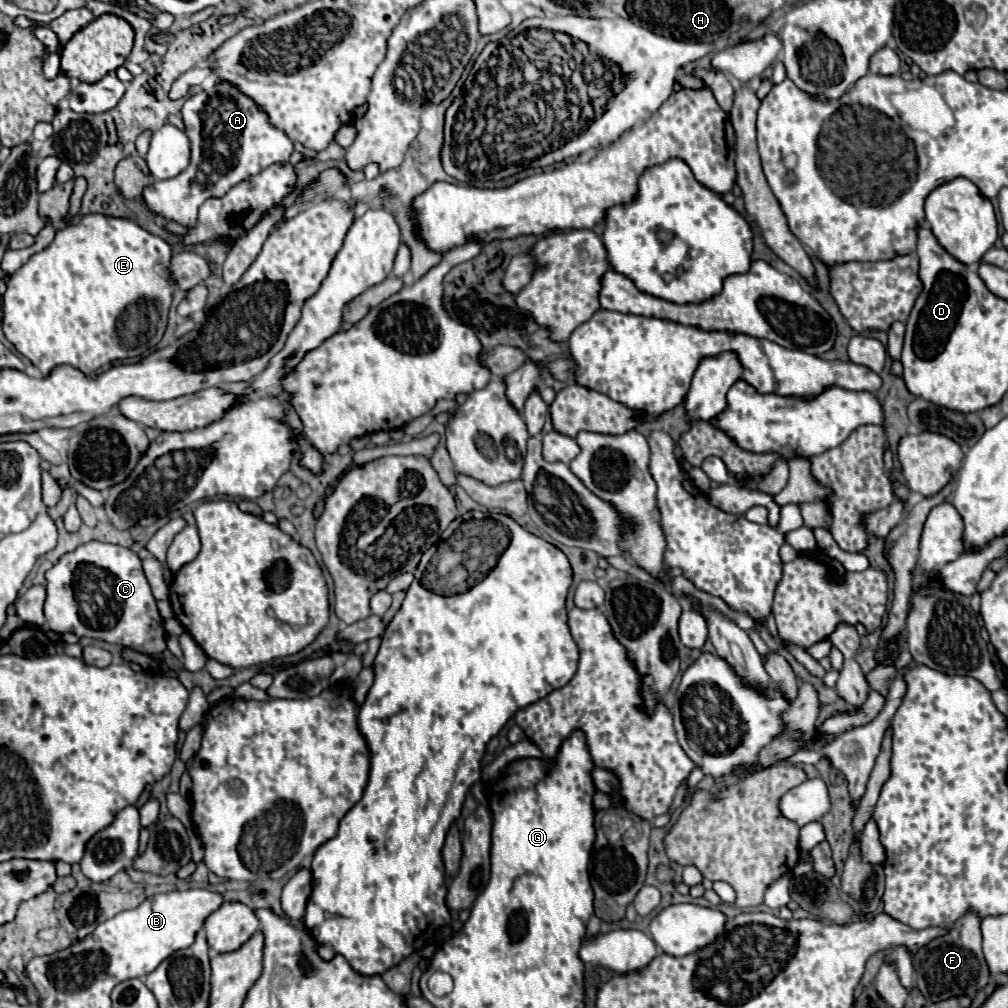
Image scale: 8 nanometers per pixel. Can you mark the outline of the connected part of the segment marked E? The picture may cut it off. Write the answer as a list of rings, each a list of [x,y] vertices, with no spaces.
[[[87,214],[79,224],[69,224],[59,230],[45,250],[33,254],[29,262],[11,276],[3,296],[5,338],[45,376],[61,364],[91,374],[113,360],[143,356],[157,346],[167,328],[167,312],[175,290],[169,282],[169,260],[171,246],[163,238],[139,228],[135,222]]]

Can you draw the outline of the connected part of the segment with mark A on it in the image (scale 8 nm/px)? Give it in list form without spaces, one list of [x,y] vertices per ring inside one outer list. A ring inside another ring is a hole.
[[[217,84],[213,90],[201,90],[183,106],[185,132],[191,140],[191,164],[175,178],[157,180],[143,190],[143,202],[149,212],[181,226],[197,226],[199,206],[207,198],[221,198],[233,186],[249,176],[261,174],[275,162],[287,162],[293,154],[293,142],[273,128],[253,100],[241,96],[231,84]]]

